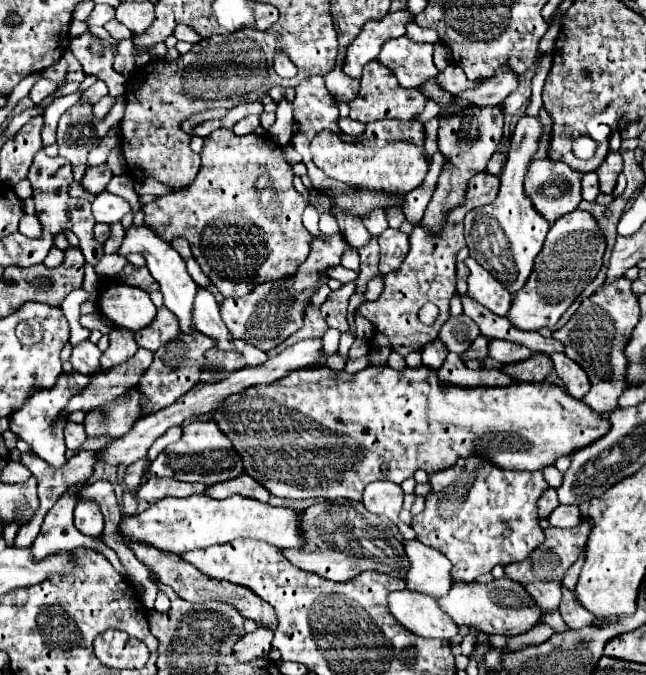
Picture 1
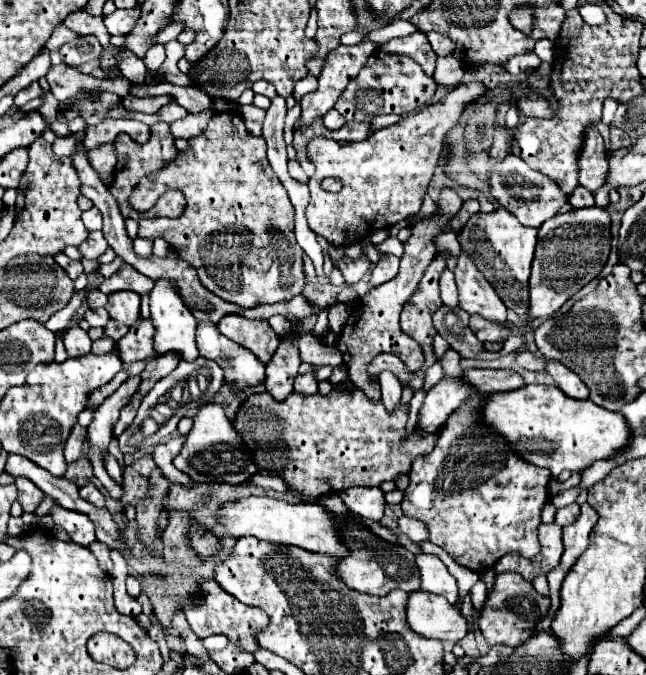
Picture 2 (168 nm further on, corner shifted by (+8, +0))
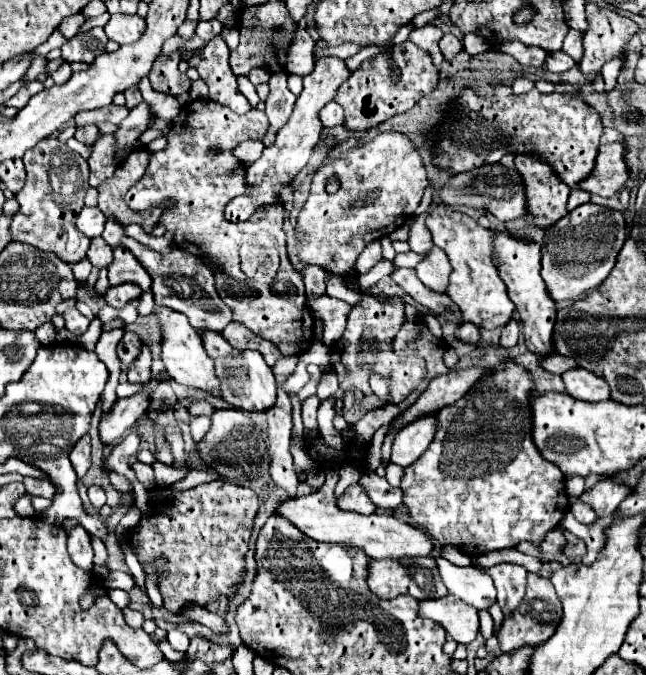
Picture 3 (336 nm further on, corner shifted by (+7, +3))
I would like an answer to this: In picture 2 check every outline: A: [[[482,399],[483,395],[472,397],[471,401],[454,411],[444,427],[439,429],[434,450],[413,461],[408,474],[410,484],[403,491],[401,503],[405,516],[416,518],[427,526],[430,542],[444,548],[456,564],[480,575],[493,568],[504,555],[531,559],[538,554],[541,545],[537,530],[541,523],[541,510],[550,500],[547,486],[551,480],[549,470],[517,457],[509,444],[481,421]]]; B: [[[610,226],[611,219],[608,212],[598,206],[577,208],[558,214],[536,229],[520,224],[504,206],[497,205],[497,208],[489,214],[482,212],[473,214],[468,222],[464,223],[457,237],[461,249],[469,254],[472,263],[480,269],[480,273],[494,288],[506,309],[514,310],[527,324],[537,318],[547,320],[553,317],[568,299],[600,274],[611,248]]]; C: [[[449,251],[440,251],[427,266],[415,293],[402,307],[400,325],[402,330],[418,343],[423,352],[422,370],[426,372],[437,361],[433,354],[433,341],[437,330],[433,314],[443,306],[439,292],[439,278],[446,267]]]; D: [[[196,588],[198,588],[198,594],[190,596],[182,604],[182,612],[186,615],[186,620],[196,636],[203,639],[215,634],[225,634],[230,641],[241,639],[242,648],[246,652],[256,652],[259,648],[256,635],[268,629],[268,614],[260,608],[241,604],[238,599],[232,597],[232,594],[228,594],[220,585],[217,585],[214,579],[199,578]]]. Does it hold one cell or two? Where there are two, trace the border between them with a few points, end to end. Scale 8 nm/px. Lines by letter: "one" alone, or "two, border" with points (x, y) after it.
A: one
B: two, border (537, 229), (536, 244), (527, 282), (528, 300), (525, 312), (530, 319)
C: one
D: one

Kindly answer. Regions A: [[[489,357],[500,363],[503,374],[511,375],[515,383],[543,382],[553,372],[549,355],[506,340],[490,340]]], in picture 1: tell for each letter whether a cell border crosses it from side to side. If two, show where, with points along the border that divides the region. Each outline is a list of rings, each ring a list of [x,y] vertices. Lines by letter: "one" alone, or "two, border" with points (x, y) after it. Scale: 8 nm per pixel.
A: two, border (534, 352), (526, 360), (501, 365)

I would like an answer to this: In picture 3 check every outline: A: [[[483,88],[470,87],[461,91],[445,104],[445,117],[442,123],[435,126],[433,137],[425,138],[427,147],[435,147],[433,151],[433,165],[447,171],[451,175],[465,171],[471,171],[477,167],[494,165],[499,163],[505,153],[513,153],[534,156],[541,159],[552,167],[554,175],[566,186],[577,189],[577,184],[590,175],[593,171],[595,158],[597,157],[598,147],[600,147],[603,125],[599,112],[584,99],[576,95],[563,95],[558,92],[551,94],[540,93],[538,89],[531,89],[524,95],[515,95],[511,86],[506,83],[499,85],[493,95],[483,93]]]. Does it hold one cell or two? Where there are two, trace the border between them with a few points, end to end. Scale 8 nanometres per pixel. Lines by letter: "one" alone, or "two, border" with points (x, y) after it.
A: one

